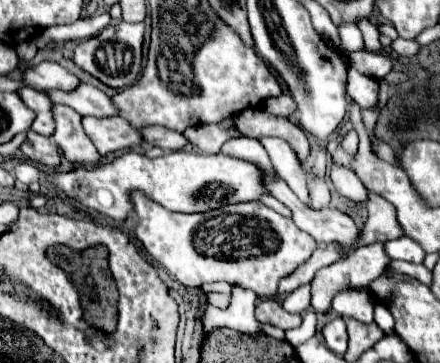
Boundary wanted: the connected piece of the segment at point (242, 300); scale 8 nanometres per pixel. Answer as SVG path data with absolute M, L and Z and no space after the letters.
M234 285L230 293L230 305L226 309L216 309L210 303L206 303L204 315L200 317L202 327L204 327L202 339L206 339L216 327L228 327L228 329L236 329L248 335L258 333L260 321L254 317L256 301L258 301L258 295L254 291Z

